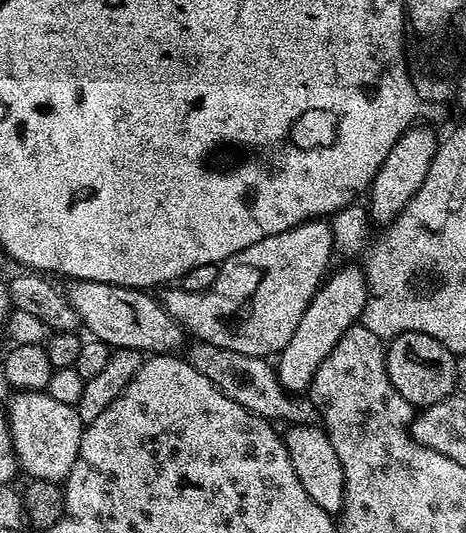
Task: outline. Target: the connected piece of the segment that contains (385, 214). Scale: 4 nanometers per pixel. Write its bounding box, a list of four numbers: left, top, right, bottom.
[366,125,438,224]

